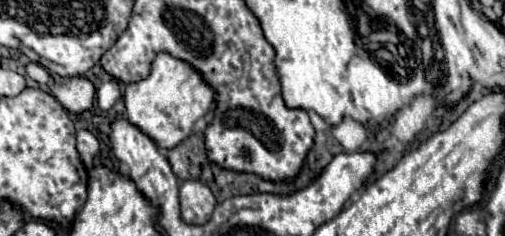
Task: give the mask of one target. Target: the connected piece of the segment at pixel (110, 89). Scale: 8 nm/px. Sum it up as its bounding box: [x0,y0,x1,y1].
[98,80,120,110]

